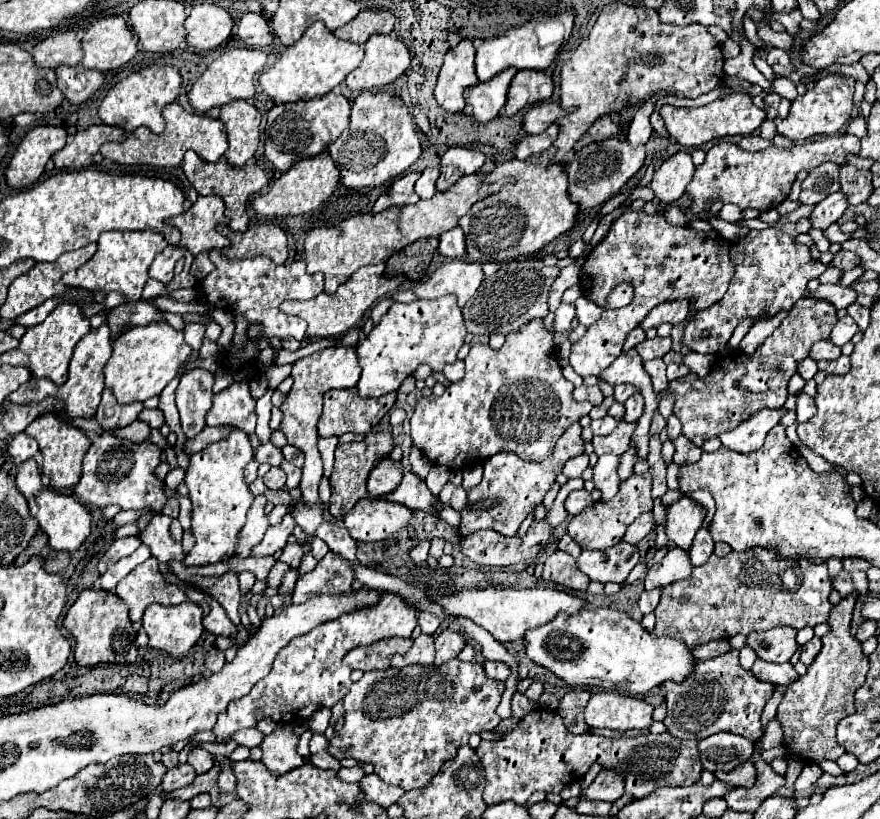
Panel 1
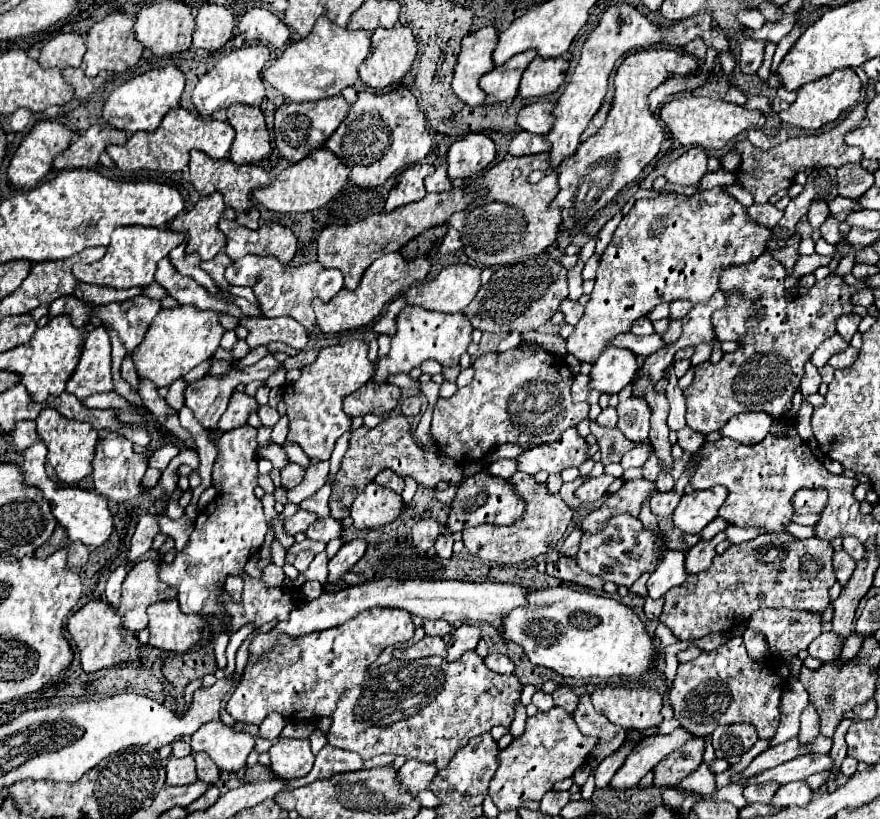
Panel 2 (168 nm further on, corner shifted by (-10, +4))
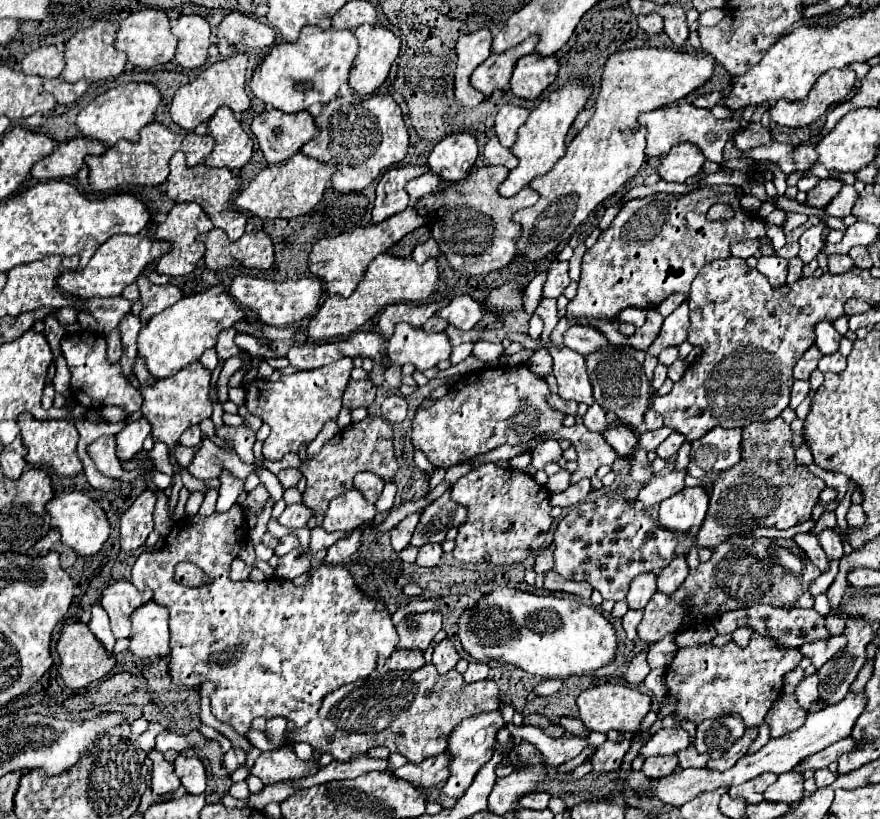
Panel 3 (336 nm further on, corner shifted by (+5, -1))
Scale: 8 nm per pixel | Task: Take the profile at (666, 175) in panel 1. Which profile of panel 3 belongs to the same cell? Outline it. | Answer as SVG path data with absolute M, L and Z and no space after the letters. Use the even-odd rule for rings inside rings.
M680 143L670 149L670 153L662 159L658 173L664 181L684 183L686 179L700 173L704 163L702 151L694 143Z

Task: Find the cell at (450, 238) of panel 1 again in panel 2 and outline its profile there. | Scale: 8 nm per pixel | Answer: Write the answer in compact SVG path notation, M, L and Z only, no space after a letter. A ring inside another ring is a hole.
M449 228L449 232L447 232L447 236L443 238L439 250L441 250L441 252L455 252L455 250L459 250L461 246L463 246L463 244L461 244L461 234L459 234L459 230Z

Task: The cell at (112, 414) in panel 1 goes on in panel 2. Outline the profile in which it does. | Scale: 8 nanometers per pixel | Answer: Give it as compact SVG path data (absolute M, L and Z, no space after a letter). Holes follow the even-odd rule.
M125 356L123 366L121 366L121 378L123 378L125 382L131 384L131 390L133 390L133 392L137 392L139 378L137 378L137 372L135 372L135 368L133 368L133 362L131 362L127 356Z

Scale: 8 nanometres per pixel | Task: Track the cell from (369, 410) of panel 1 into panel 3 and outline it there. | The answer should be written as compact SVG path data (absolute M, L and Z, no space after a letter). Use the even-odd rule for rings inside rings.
M370 379L350 381L348 387L344 389L344 405L350 409L370 407L374 401L374 395L376 395L376 389L374 389Z

